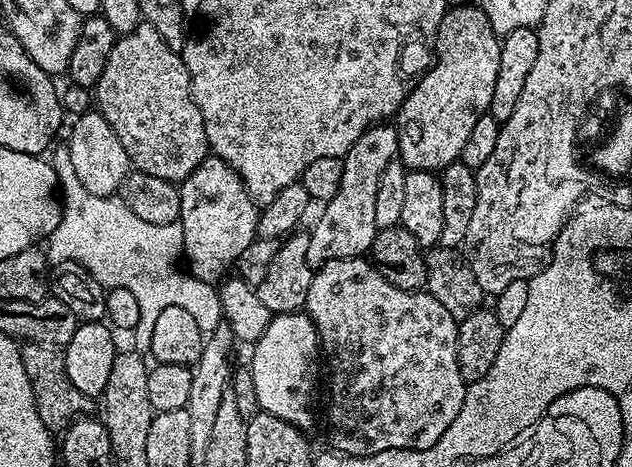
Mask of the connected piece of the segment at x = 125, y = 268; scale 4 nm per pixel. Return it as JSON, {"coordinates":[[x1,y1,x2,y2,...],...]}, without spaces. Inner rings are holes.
{"coordinates":[[57,145,51,154,50,161,56,173,62,209,58,228,54,228,54,232,46,239,49,263,82,264,82,268,86,268,86,272,90,272,90,276,94,276,94,280,98,280,98,284,105,288,126,287,138,299,141,343,147,344,150,340,154,324,165,308,186,308,186,312,194,316,198,328,205,332,221,325,219,289,213,283,192,277,182,266,180,270,176,263,181,261,184,249,179,221,172,224,146,223,119,197,107,198,86,192,78,176,74,176,74,164,70,164,67,145]]}

